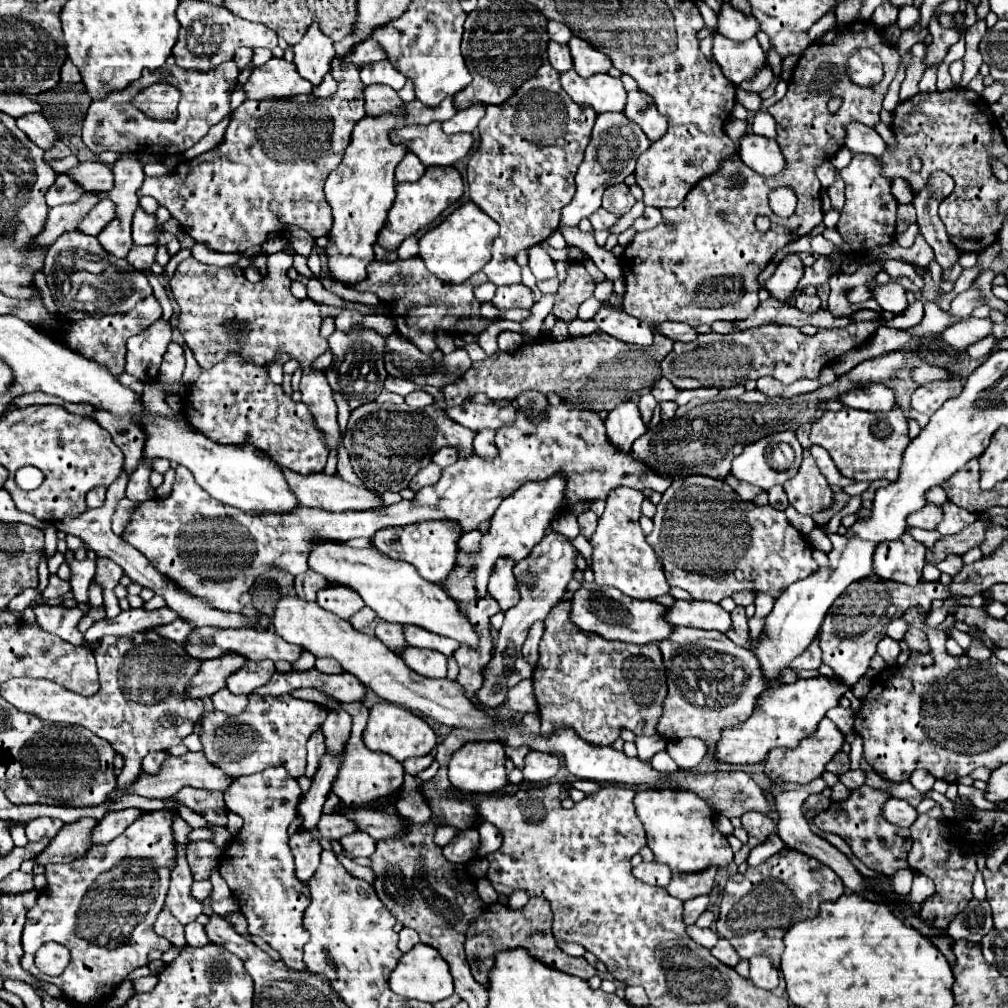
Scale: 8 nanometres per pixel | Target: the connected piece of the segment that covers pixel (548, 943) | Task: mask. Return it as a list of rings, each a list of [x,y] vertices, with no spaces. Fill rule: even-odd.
[[[531,897],[529,903],[523,909],[511,909],[507,905],[501,903],[493,903],[489,905],[489,909],[483,911],[481,917],[477,917],[467,931],[467,939],[465,939],[465,953],[467,953],[467,961],[471,965],[471,973],[475,977],[475,981],[479,985],[483,985],[485,989],[489,987],[489,971],[495,965],[495,955],[499,951],[509,951],[509,949],[525,949],[529,951],[529,955],[537,961],[541,961],[543,965],[575,975],[583,981],[589,981],[593,975],[597,975],[597,971],[579,957],[571,957],[567,953],[563,953],[555,939],[551,937],[551,909],[545,897]]]

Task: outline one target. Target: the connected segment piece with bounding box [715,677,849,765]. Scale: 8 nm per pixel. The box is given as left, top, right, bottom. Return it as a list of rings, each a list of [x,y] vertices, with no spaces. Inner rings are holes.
[[[839,677],[797,679],[795,683],[767,689],[747,721],[723,729],[721,739],[715,745],[715,759],[731,765],[757,765],[775,747],[797,747],[801,739],[817,731],[819,721],[831,707],[839,705],[847,689],[849,685],[839,681]]]

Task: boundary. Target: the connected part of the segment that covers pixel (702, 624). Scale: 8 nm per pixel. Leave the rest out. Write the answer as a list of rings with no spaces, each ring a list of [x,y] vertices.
[[[675,601],[665,611],[665,621],[671,625],[687,625],[697,629],[717,629],[721,633],[731,625],[731,615],[717,603],[707,601]]]

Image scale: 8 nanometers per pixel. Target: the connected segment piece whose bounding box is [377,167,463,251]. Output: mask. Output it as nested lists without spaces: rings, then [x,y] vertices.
[[[427,167],[425,175],[417,183],[399,183],[395,205],[389,209],[387,223],[379,231],[377,243],[385,251],[397,251],[399,245],[415,235],[419,229],[427,227],[437,215],[451,207],[463,195],[463,179],[453,167]]]

